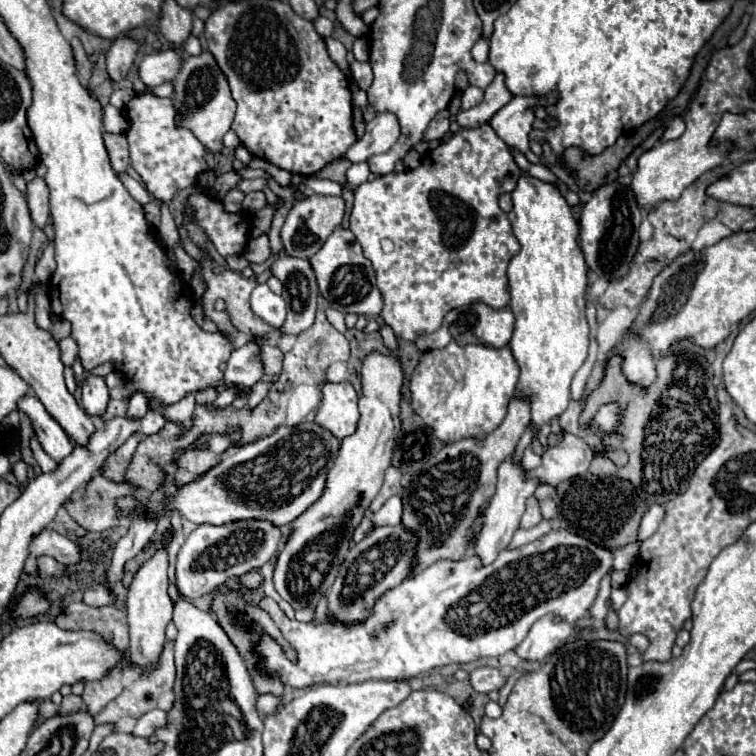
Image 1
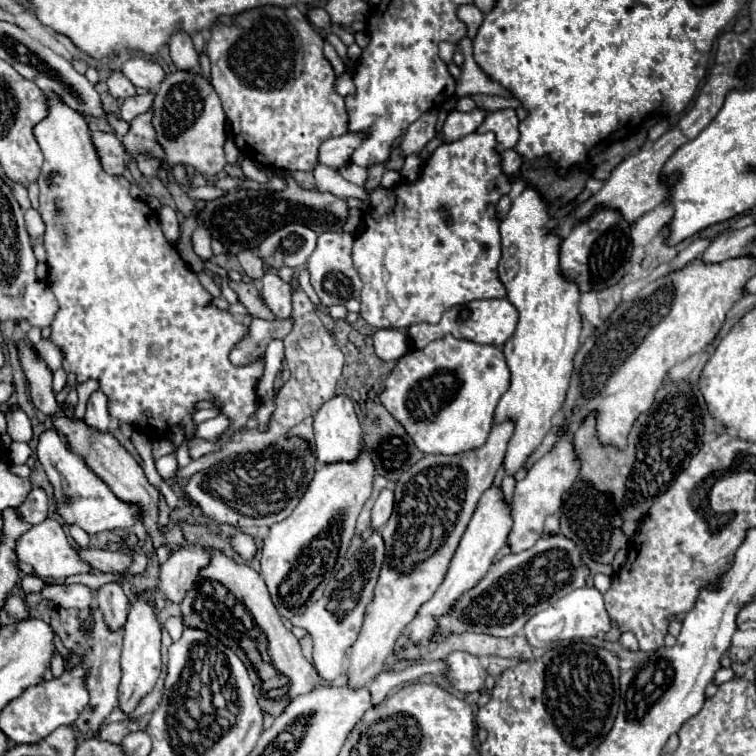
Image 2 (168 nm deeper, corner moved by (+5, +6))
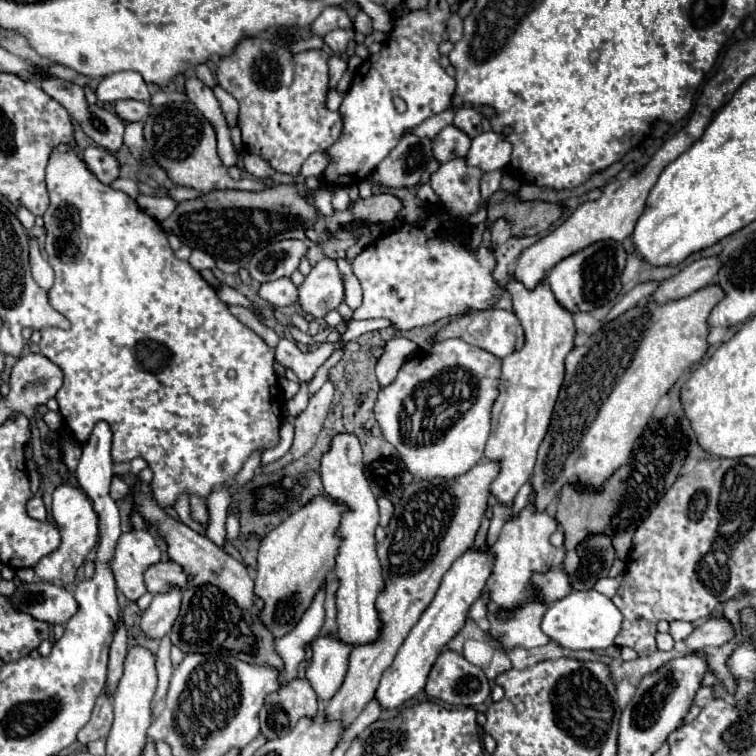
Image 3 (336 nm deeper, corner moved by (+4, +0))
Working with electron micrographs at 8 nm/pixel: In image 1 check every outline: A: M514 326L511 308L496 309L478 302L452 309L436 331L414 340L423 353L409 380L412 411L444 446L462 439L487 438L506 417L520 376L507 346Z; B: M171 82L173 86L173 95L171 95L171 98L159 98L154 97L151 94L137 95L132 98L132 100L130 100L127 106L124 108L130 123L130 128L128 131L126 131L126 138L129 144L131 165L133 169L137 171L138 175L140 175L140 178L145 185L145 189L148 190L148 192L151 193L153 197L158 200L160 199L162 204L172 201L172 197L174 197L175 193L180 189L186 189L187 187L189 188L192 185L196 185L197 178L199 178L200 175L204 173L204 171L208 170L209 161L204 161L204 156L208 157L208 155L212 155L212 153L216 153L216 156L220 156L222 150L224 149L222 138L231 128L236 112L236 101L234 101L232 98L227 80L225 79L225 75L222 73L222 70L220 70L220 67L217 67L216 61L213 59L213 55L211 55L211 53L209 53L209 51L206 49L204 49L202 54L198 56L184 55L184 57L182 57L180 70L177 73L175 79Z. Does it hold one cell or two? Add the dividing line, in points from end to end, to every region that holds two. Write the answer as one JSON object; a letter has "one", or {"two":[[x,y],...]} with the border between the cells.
{"A":{"two":[[506,346],[460,344],[452,341],[442,348],[423,352]]},"B":{"two":[[171,97],[175,111],[174,121],[180,127],[188,130],[208,154]]}}

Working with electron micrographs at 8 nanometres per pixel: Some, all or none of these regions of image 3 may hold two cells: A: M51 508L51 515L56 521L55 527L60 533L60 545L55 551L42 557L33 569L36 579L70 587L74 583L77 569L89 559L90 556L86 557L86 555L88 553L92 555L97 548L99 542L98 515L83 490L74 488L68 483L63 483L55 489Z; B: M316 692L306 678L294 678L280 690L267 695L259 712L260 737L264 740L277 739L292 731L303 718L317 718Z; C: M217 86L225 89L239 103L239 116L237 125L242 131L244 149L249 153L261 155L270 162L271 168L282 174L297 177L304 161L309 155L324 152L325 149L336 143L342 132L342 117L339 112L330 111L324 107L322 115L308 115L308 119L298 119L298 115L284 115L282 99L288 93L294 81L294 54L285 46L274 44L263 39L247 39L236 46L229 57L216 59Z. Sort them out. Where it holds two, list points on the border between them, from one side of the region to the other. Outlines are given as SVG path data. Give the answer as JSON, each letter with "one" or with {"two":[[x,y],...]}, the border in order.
{"A":"one","B":"one","C":"one"}

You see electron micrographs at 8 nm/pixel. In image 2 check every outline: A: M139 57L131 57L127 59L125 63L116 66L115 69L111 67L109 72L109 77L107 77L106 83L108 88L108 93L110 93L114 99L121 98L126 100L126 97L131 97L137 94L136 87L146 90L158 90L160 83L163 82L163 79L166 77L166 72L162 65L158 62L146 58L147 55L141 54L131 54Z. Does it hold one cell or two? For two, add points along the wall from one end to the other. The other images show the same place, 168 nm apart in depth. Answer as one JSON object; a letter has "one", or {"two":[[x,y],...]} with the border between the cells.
{"A":{"two":[[119,66],[122,74],[135,87]]}}

